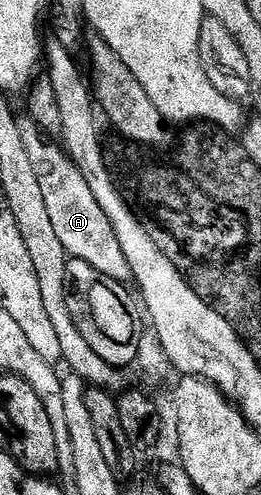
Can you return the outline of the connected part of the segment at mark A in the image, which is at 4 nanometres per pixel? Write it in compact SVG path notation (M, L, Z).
M19 119L18 126L20 138L24 138L28 158L44 193L44 202L48 205L48 215L52 217L52 226L56 229L60 242L64 242L67 257L88 262L88 266L100 270L100 274L113 280L129 281L131 274L128 258L124 258L124 250L120 250L120 242L116 242L116 230L112 230L112 222L108 222L104 210L100 210L100 202L92 198L92 190L88 190L84 174L80 174L69 155L59 145L59 149L54 145L57 143L47 139L34 125L33 120Z

